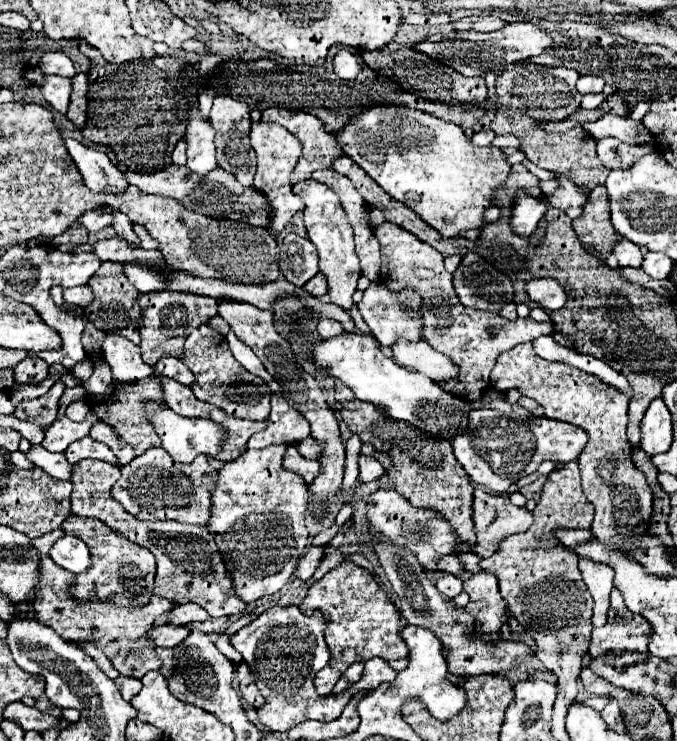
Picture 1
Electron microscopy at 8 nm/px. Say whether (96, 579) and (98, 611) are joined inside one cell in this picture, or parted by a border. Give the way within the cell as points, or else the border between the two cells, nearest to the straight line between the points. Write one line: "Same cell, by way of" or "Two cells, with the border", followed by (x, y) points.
Two cells, with the border (74, 575), (74, 580), (70, 581), (68, 593), (70, 599), (77, 600), (78, 603), (111, 601), (119, 608), (138, 608), (150, 604), (154, 595)

